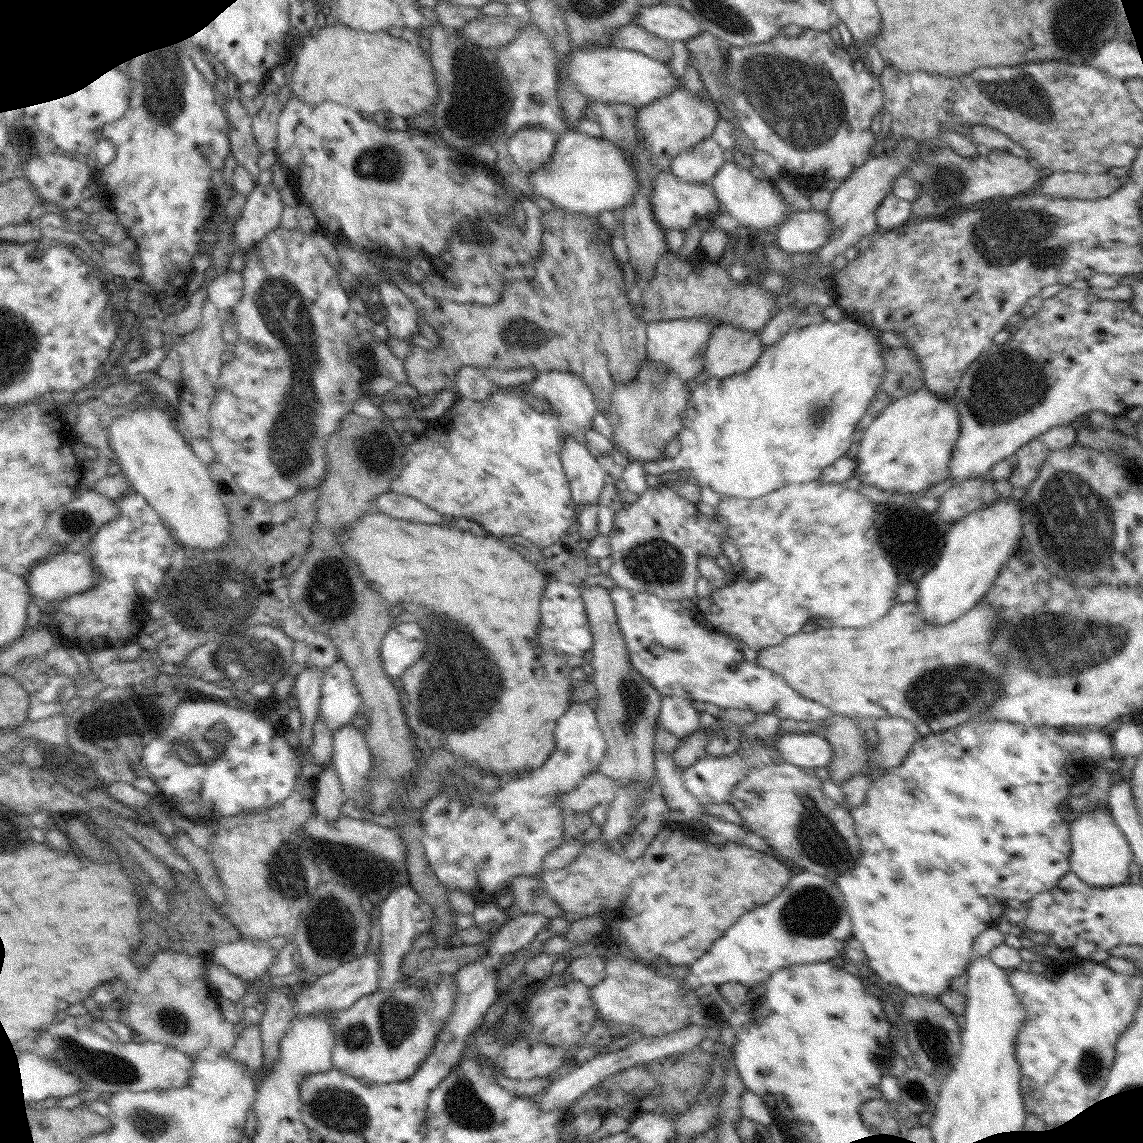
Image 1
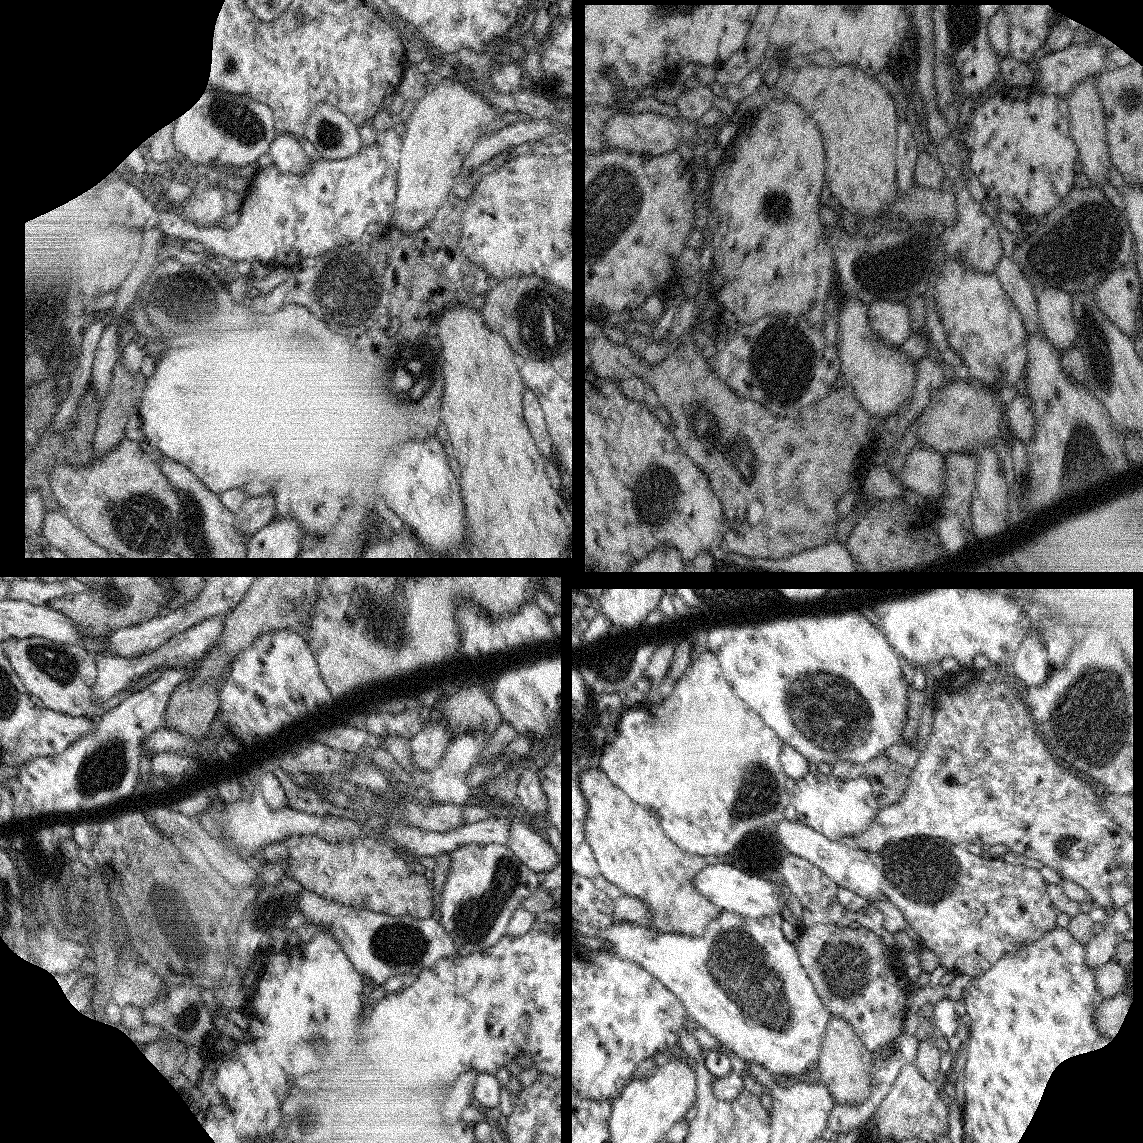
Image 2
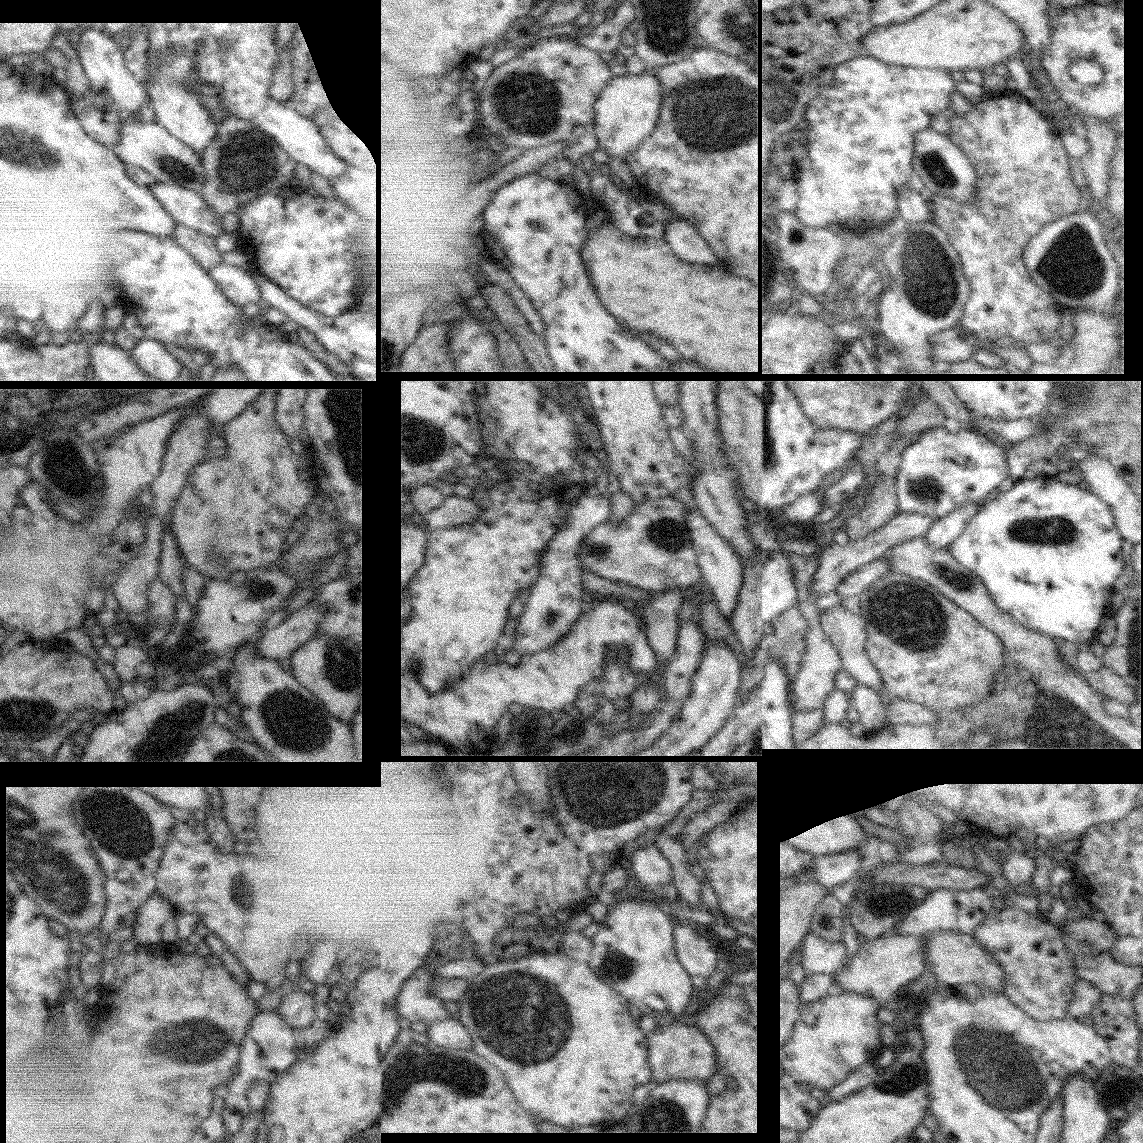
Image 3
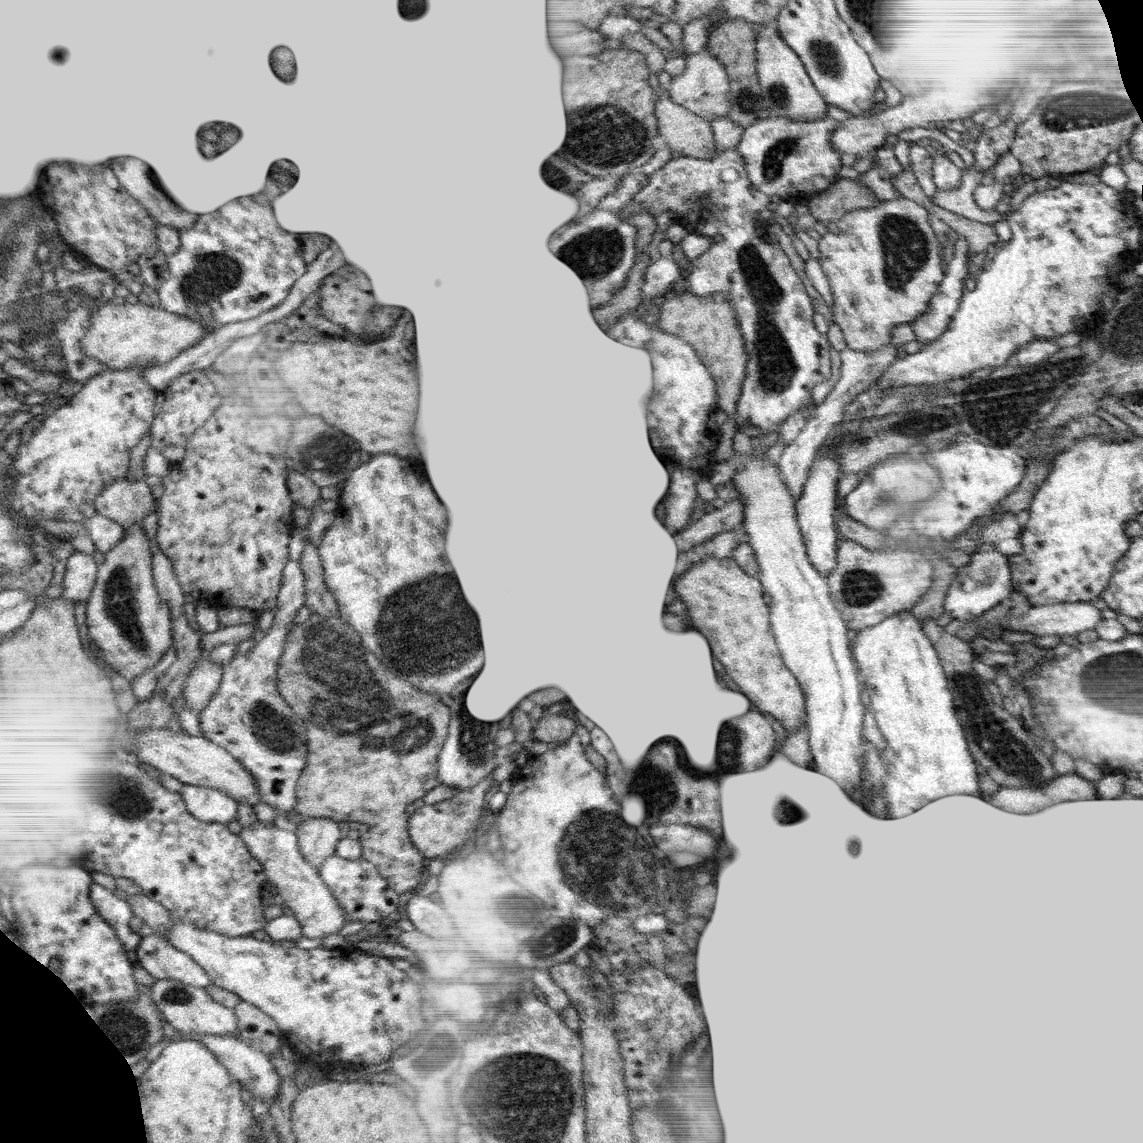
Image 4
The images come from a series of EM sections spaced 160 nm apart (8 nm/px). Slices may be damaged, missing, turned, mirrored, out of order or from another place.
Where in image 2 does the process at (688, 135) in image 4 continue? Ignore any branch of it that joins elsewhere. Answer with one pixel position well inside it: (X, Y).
(62, 534)

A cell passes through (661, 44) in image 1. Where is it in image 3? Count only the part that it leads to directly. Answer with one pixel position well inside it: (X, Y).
(204, 248)

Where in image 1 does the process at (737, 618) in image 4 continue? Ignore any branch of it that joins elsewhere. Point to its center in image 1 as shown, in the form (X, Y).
(893, 667)

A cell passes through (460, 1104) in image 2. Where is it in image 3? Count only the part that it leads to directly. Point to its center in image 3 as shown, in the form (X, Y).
(455, 511)

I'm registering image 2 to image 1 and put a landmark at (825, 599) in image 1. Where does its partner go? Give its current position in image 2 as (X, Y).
(686, 800)

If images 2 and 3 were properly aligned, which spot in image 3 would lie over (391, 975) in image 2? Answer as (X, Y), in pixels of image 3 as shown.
(513, 623)

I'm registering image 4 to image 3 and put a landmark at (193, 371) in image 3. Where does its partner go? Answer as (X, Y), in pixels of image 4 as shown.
(179, 804)

